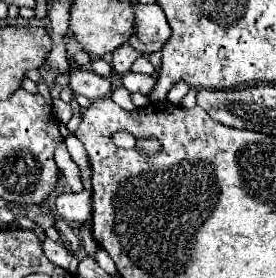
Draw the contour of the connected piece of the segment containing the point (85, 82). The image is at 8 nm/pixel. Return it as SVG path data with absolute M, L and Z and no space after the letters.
M73 69L69 73L69 83L75 95L85 95L91 101L97 101L111 93L111 81L89 69Z

